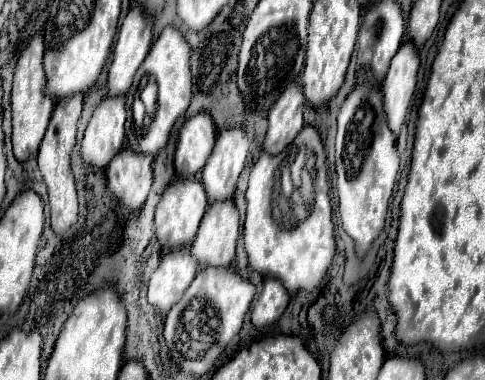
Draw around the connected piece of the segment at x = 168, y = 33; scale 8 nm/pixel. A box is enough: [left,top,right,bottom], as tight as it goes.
[128,26,192,156]

